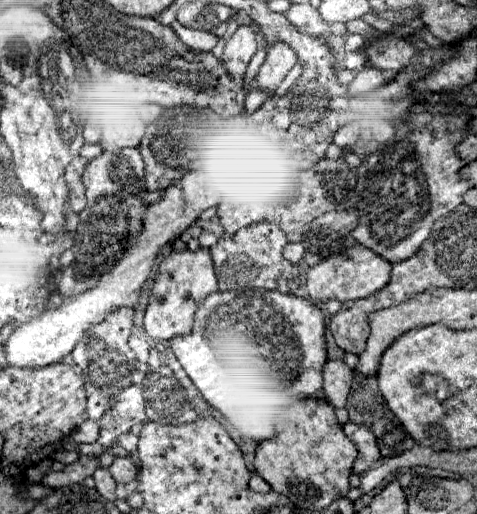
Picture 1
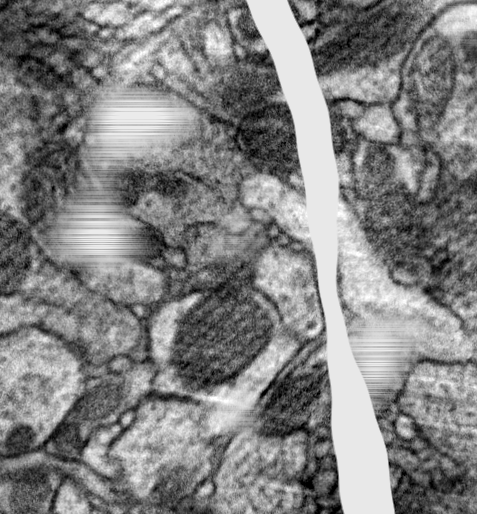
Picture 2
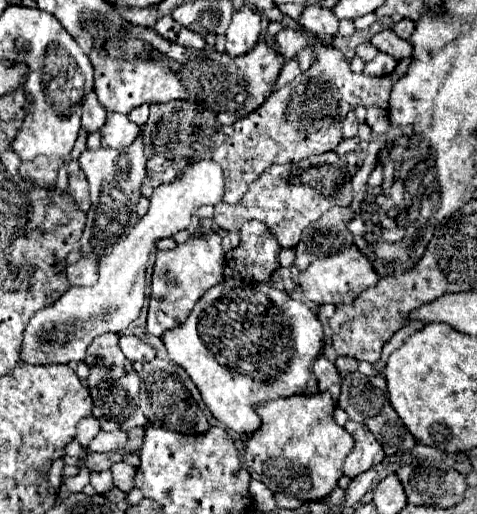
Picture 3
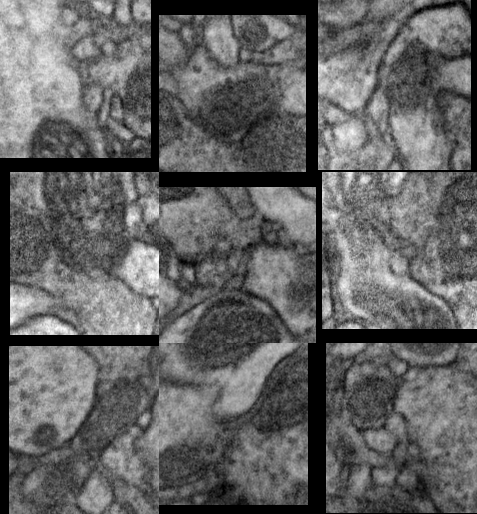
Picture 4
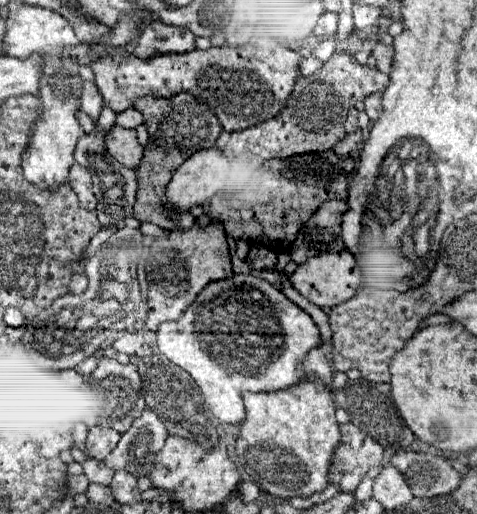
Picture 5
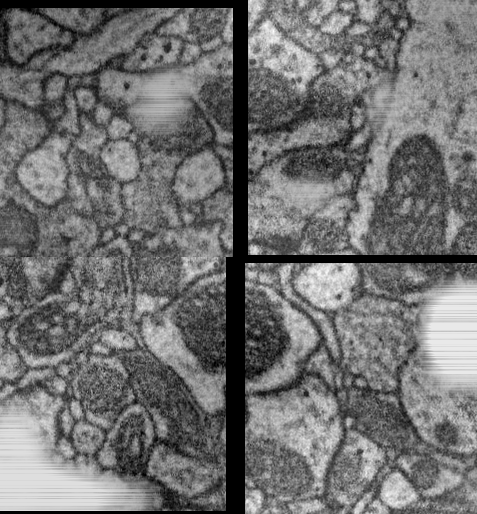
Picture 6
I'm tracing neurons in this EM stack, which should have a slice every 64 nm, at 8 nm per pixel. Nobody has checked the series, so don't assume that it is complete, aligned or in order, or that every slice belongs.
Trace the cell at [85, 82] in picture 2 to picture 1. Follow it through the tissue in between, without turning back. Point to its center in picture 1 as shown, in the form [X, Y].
[369, 80]

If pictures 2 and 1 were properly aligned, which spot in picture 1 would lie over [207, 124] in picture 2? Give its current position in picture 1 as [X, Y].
[251, 119]

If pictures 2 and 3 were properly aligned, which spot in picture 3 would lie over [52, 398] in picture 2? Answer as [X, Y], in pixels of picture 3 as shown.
[410, 394]

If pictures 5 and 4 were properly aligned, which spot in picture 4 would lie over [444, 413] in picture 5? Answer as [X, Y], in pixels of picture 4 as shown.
[41, 416]

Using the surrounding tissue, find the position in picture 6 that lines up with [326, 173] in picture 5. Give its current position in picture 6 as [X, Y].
[335, 170]

